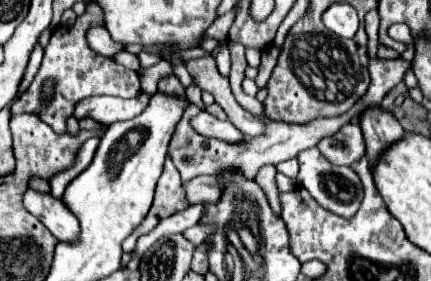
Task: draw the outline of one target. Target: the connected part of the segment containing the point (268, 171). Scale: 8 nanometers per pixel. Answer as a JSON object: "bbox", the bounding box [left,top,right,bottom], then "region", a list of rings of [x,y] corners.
{"bbox":[255,164,281,214],"region":[[[267,164],[267,166],[263,166],[263,168],[257,172],[255,178],[257,178],[257,182],[261,182],[261,188],[265,190],[269,202],[273,204],[273,208],[275,208],[277,214],[279,214],[281,210],[279,210],[279,202],[277,202],[277,194],[279,194],[279,190],[277,190],[277,186],[275,186],[275,174],[277,174],[275,166]]]}

